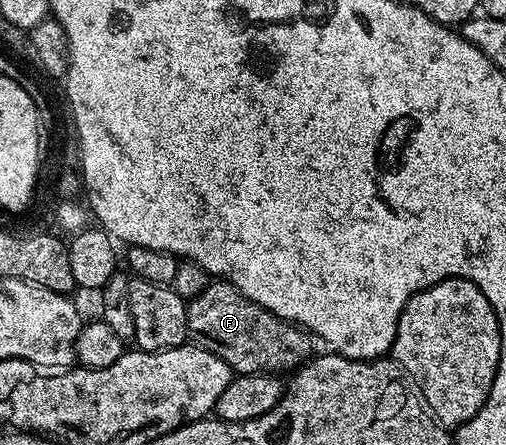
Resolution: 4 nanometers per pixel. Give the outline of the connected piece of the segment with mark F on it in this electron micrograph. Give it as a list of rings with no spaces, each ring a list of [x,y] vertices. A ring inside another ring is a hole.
[[[211,281],[195,299],[186,304],[186,326],[189,338],[208,353],[216,353],[239,375],[264,375],[293,372],[311,358],[311,336],[297,323],[268,313],[248,297],[241,295],[232,284]]]

